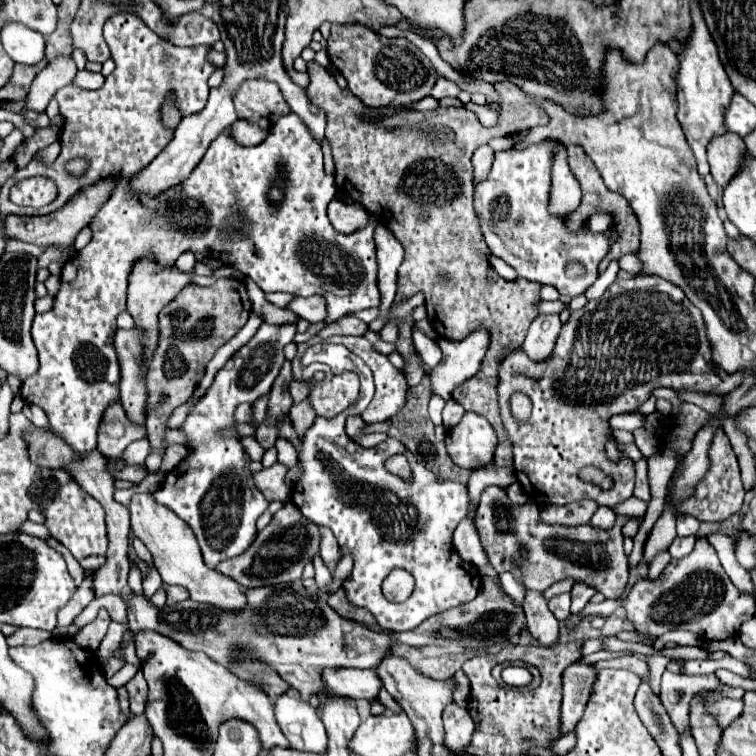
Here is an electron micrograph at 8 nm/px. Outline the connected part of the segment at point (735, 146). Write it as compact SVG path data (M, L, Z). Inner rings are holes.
M726 132L724 136L716 136L716 140L708 144L710 174L720 186L726 186L728 180L738 172L744 150L746 150L744 140L736 136L736 132Z

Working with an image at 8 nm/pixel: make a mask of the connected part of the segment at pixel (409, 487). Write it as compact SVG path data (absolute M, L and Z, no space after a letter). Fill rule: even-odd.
M314 344L302 356L304 366L320 360L328 364L332 372L355 372L360 380L359 397L350 410L332 420L318 416L304 436L296 434L290 416L276 420L278 438L294 444L302 468L302 476L292 488L292 502L306 518L334 532L342 554L354 556L354 570L344 584L348 600L370 610L384 630L412 630L430 616L474 600L480 592L478 574L468 574L464 560L452 546L452 534L458 522L468 516L470 500L466 486L436 478L394 438L374 448L356 444L346 434L344 422L348 416L360 415L370 404L375 393L373 374L360 357L340 344ZM394 454L406 454L414 472L410 484L384 468L384 460ZM394 568L404 568L416 580L416 590L400 604L388 602L382 594L382 580Z

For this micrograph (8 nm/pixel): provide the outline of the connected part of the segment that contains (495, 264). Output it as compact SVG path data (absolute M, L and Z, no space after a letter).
M490 256L490 264L492 264L492 268L502 276L502 278L518 278L518 274L516 274L516 270L510 266L510 264L506 264L504 260L500 260L498 256Z

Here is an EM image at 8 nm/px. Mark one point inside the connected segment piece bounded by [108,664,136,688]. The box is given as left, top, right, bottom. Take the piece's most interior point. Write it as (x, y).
(127, 671)

